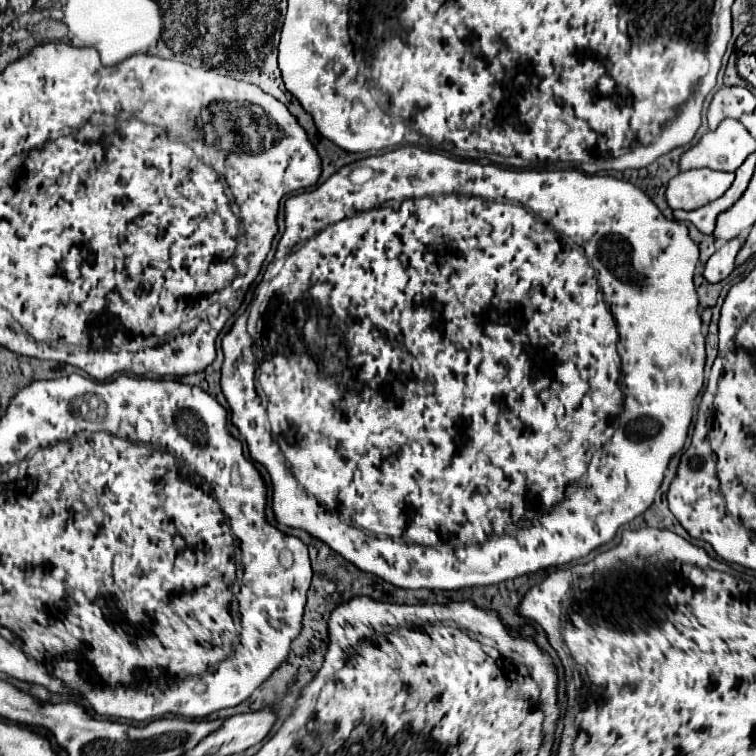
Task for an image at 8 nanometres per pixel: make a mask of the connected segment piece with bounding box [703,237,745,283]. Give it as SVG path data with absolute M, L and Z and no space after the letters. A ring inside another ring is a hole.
M737 237L737 239L731 239L731 241L723 243L717 249L717 253L713 253L713 257L705 263L705 271L703 271L703 275L709 283L723 281L735 269L735 257L741 251L743 243L745 243L745 239Z

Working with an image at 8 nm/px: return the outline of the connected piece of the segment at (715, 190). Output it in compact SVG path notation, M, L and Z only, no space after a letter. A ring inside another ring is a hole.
M713 169L681 171L669 181L667 203L671 209L693 211L719 199L733 183L735 173L719 173Z

